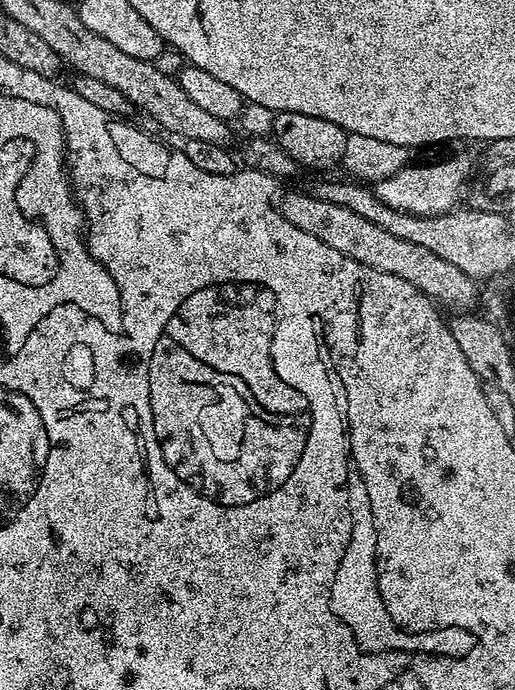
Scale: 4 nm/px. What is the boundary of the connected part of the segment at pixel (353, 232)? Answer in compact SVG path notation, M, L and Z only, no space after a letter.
M293 190L281 200L279 197L278 207L282 218L286 218L290 226L298 226L298 230L314 234L318 242L326 242L330 250L338 250L338 254L346 254L346 258L354 258L354 262L362 262L374 270L382 270L382 274L394 274L402 278L402 282L410 282L410 286L437 305L453 304L460 308L456 310L468 310L476 300L477 285L471 276L462 274L458 266L450 266L450 262L414 242L394 238L394 234L354 214L354 210L346 210L346 206L334 206L334 202L322 202L322 198L310 198L305 192Z

